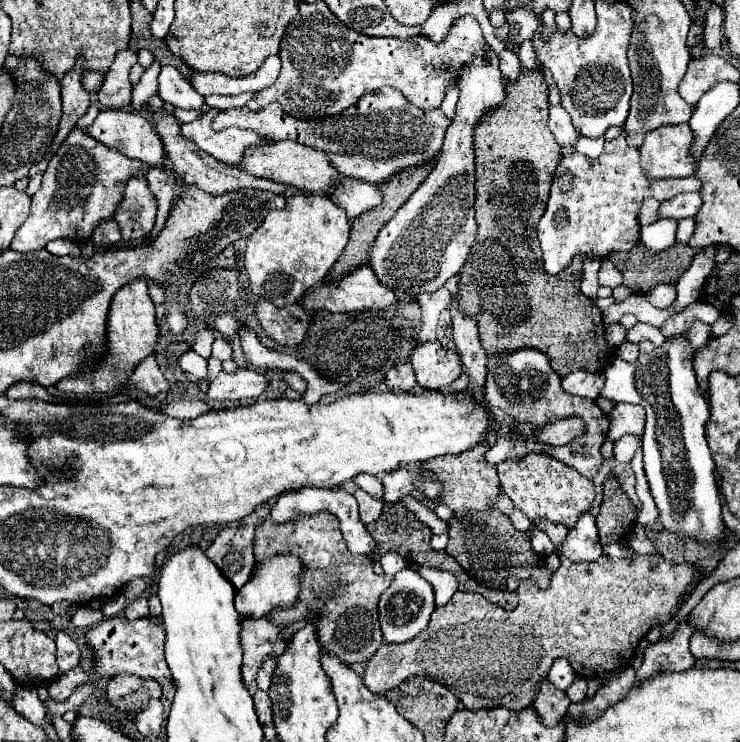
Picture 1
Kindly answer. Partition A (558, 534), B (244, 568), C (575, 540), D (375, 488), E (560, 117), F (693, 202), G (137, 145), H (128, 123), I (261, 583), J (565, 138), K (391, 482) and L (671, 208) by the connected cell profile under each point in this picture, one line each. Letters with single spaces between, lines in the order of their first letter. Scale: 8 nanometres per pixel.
A
B
C
D
E J
F L
G H
I
K

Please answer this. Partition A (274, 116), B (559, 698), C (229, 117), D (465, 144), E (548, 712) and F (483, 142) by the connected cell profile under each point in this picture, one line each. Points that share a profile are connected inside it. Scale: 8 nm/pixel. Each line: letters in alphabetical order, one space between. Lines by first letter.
A C
B E
D
F

